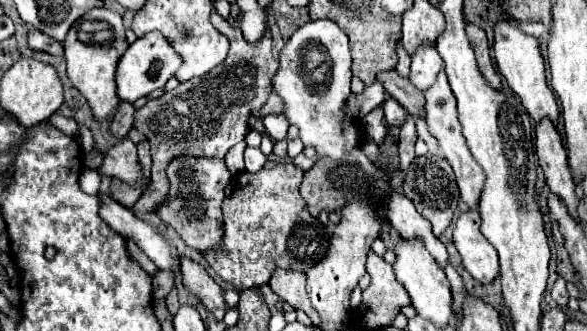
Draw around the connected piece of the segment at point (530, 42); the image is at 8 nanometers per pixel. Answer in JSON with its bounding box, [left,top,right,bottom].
[493,21,559,125]

